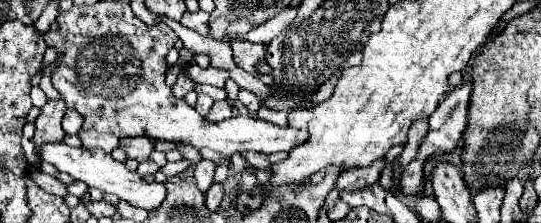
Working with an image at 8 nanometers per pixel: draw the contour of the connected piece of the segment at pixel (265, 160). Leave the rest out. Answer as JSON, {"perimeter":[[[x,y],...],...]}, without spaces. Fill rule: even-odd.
{"perimeter":[[[245,152],[245,158],[247,158],[247,162],[251,164],[251,166],[255,166],[255,168],[265,168],[265,170],[269,170],[273,164],[277,164],[277,162],[281,162],[283,158],[285,158],[287,154],[283,154],[283,152],[277,152],[277,154],[261,154],[261,152]]]}

